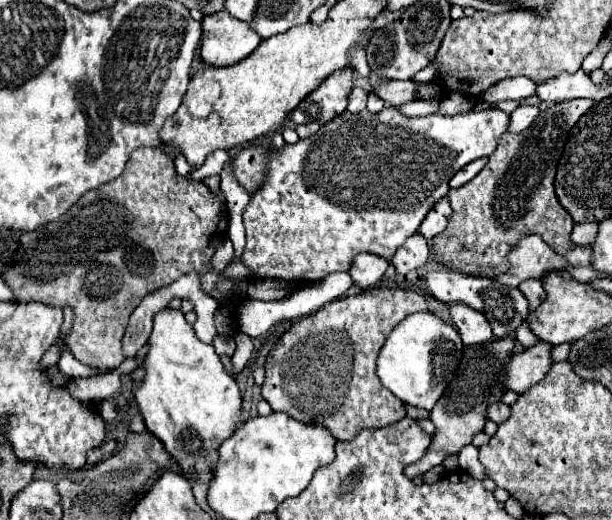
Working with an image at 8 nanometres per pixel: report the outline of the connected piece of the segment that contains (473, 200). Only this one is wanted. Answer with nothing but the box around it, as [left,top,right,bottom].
[433,98,593,276]

